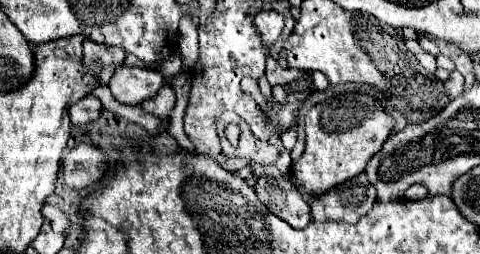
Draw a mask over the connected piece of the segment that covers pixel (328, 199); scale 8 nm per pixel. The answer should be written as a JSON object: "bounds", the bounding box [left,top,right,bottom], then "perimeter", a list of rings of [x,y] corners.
{"bounds":[311,174,377,224],"perimeter":[[[359,174],[311,200],[311,218],[315,222],[349,222],[355,224],[365,216],[377,200],[375,186],[367,182],[365,174]]]}

